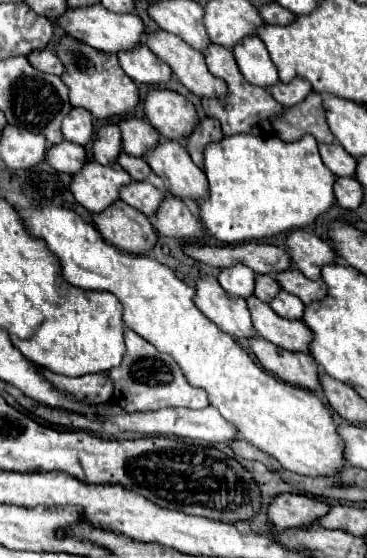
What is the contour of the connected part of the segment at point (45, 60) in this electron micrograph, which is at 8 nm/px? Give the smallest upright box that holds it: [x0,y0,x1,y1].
[28,48,62,74]

